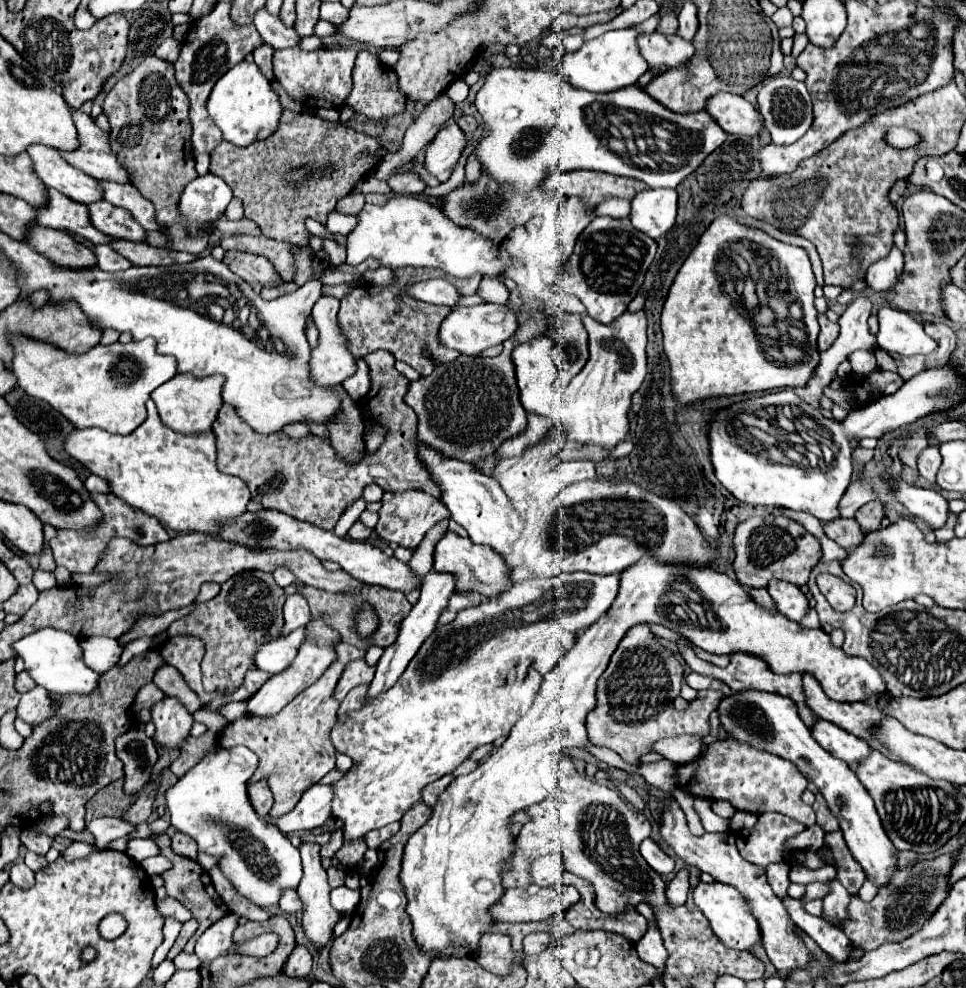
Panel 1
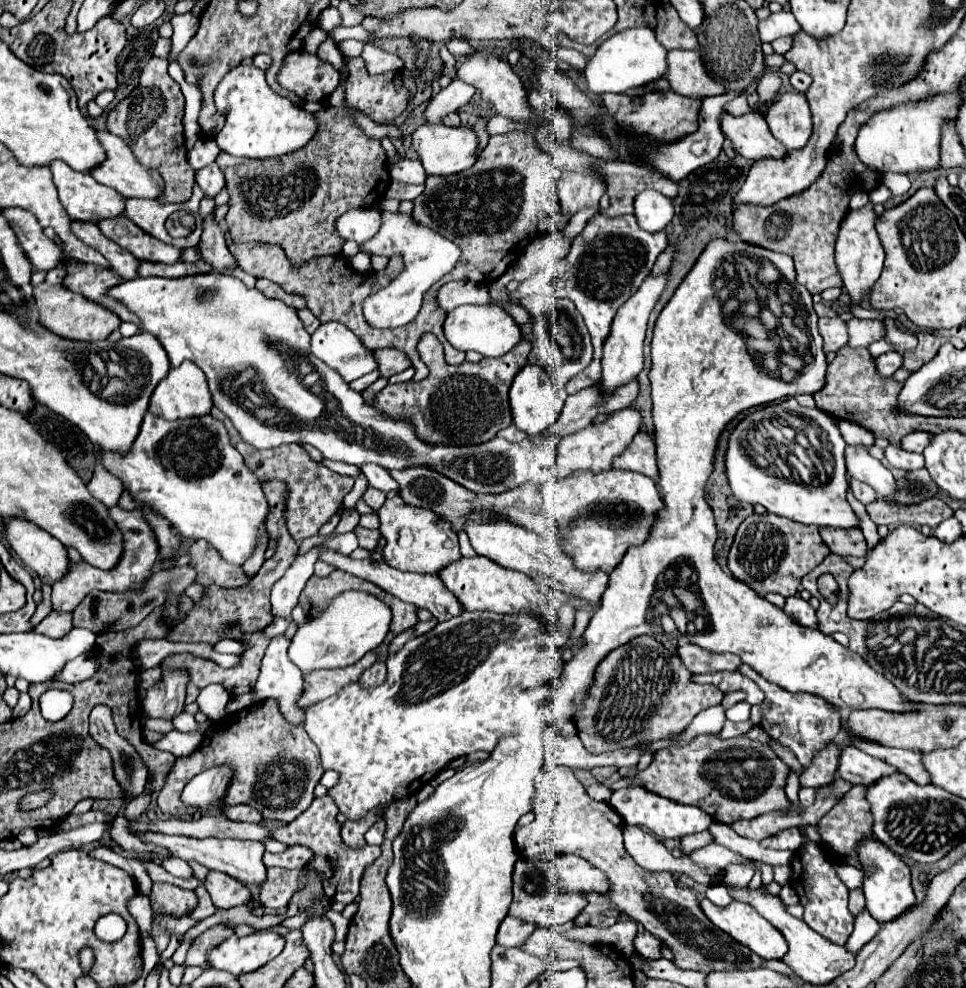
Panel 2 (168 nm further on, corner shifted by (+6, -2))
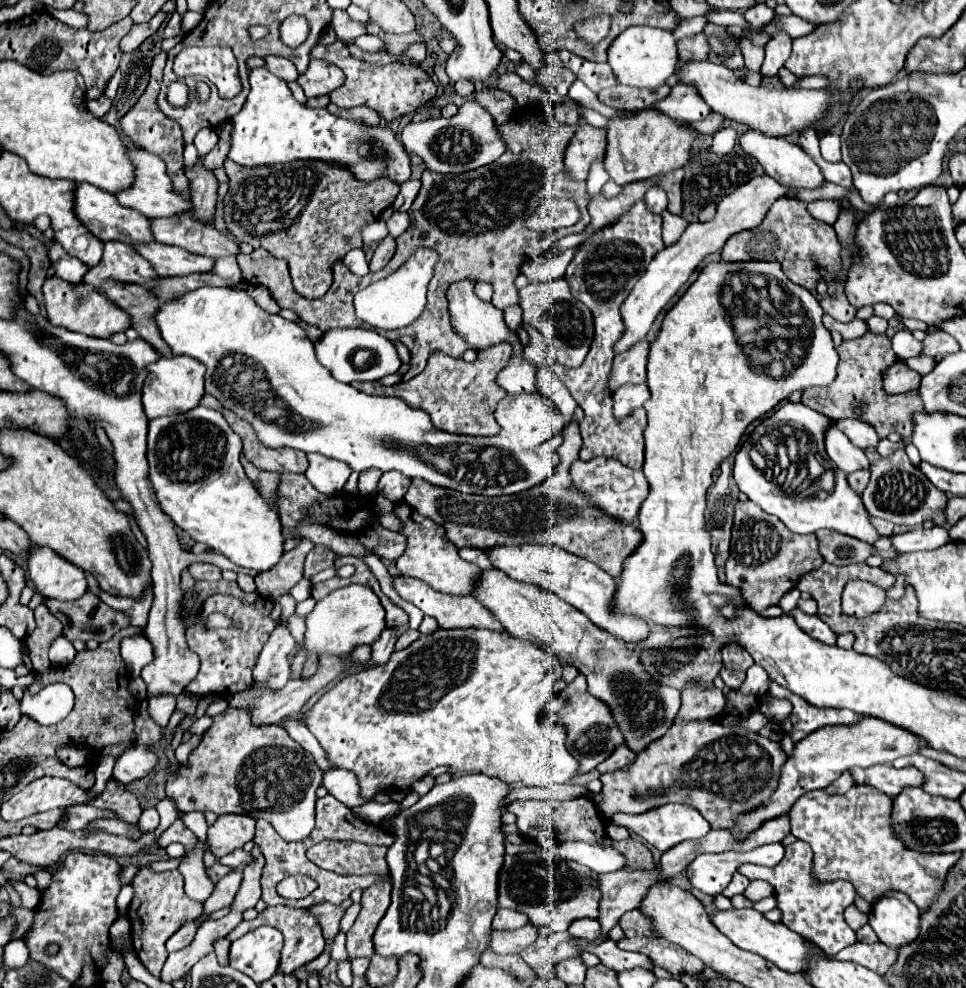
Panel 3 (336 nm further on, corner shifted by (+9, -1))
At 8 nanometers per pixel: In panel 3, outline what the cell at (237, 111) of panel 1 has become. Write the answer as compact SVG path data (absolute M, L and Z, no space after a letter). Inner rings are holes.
M253 68L249 72L251 92L241 112L231 118L231 148L227 158L241 166L271 166L293 160L325 160L345 164L357 178L389 176L397 184L409 180L411 162L403 142L385 126L369 128L345 118L329 114L327 108L309 108L299 104L287 82L273 76L265 68Z

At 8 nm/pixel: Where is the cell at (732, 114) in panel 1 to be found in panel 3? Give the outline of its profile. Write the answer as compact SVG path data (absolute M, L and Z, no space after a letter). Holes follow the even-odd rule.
M745 128L745 132L739 136L739 144L743 148L743 152L751 158L755 158L769 176L773 176L775 180L779 180L785 186L791 188L817 188L823 182L823 174L819 170L819 166L793 142L785 140L785 138L775 138L775 136L767 136L759 130L753 128Z

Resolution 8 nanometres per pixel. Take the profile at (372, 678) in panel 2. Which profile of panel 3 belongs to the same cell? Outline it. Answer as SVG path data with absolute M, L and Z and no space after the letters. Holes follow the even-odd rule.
M385 628L383 634L379 636L379 640L373 644L373 652L371 652L371 660L375 662L375 666L383 666L387 664L393 648L395 648L395 632L391 628Z

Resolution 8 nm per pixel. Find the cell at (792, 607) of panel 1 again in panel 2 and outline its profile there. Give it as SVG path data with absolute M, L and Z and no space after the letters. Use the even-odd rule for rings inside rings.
M788 597L786 599L786 607L784 613L788 617L792 617L794 621L798 621L804 627L810 629L818 629L818 619L816 619L816 611L812 609L812 605L808 601L804 601L802 597Z

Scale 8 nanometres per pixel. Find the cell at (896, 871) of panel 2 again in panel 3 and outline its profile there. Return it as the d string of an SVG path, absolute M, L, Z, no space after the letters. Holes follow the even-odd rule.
M889 890L871 906L869 926L883 944L899 948L919 936L919 908L907 894Z

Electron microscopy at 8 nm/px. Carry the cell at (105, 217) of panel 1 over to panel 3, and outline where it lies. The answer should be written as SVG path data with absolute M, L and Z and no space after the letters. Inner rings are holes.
M159 242L135 244L135 252L141 254L155 268L159 276L171 274L193 274L193 272L211 272L215 260L199 254L191 254L177 246L167 246Z

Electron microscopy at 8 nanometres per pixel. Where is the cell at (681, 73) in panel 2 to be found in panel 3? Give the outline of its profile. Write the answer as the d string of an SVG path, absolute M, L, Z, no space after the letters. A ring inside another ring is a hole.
M687 60L677 70L675 76L681 84L691 84L697 88L699 96L707 102L707 106L729 120L737 120L745 126L763 130L763 134L771 136L785 136L791 132L799 132L805 126L815 126L821 120L835 98L827 90L767 90L767 88L753 88L743 84L735 78L735 74L717 62L711 60Z

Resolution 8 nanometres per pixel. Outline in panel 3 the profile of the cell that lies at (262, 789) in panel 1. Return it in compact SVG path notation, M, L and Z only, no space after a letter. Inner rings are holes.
M223 814L209 826L209 844L217 858L243 848L255 834L255 818L247 814Z

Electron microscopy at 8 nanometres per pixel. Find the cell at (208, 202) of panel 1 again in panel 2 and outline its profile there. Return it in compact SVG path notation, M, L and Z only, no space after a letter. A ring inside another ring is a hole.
M210 163L196 171L196 183L202 187L204 195L214 197L224 187L224 175L216 163Z

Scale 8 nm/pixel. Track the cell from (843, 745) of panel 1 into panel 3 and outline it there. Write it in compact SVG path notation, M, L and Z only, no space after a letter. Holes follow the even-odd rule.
M875 764L869 768L851 768L849 770L855 784L869 784L887 796L899 794L903 786L921 786L923 774L913 766L907 768L893 768L891 764Z

